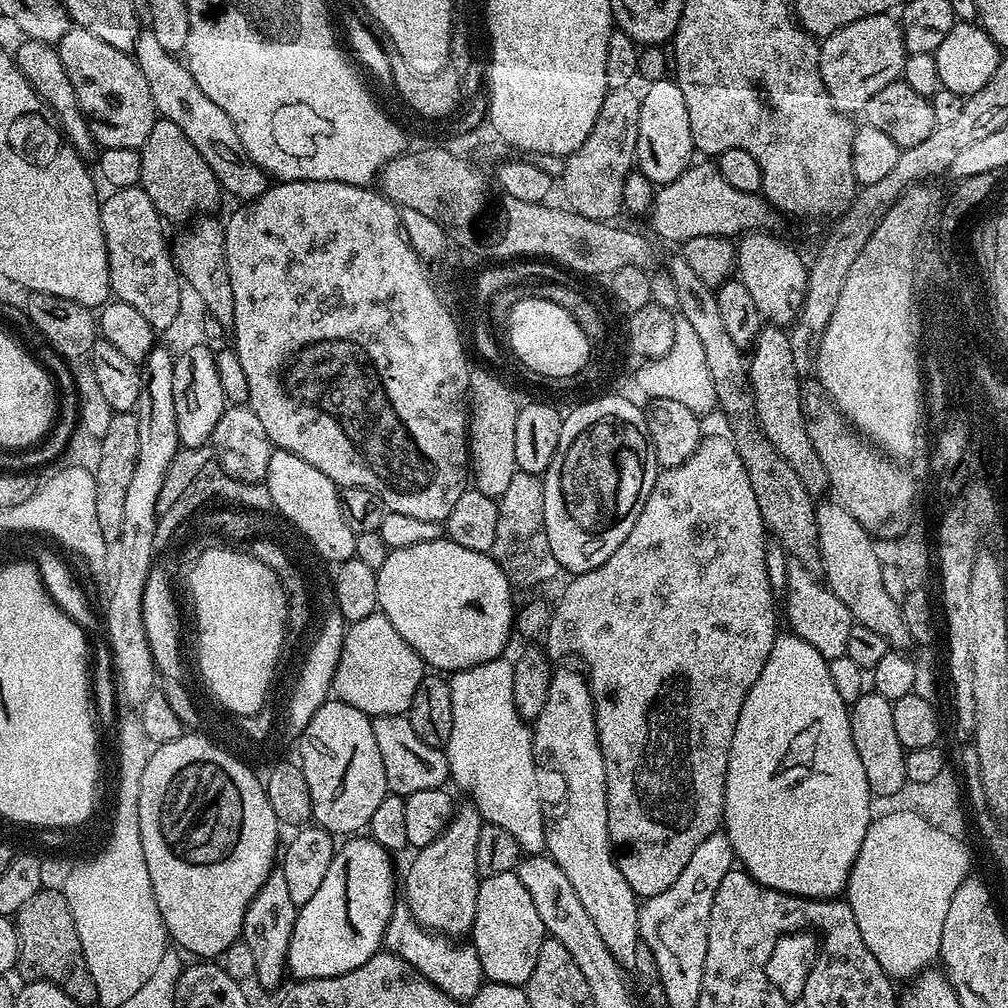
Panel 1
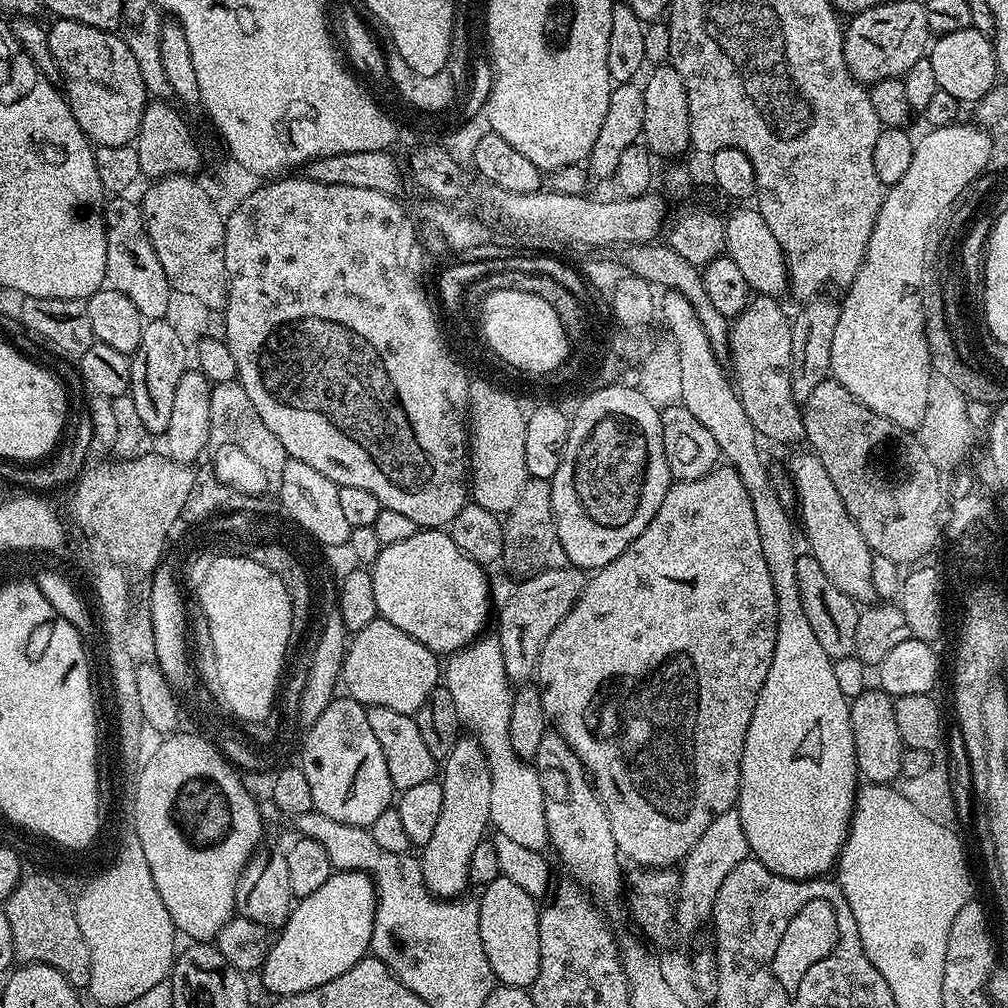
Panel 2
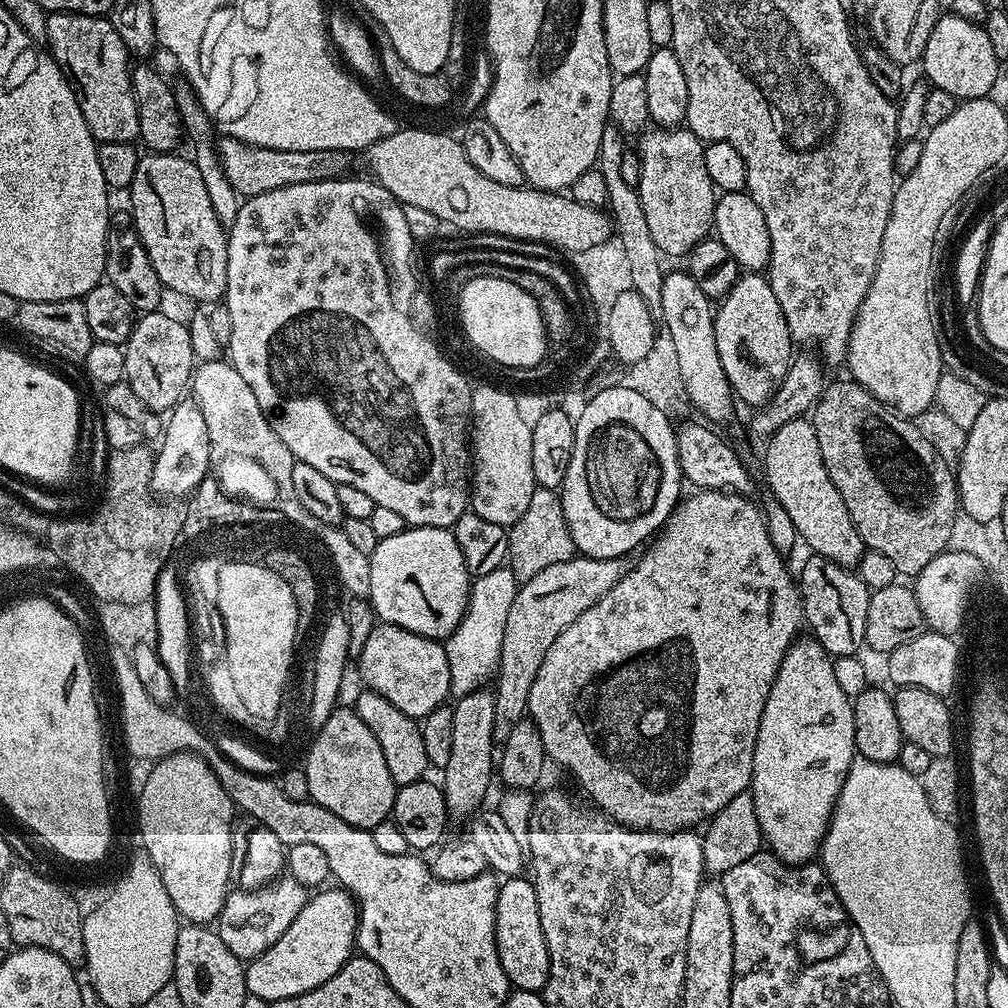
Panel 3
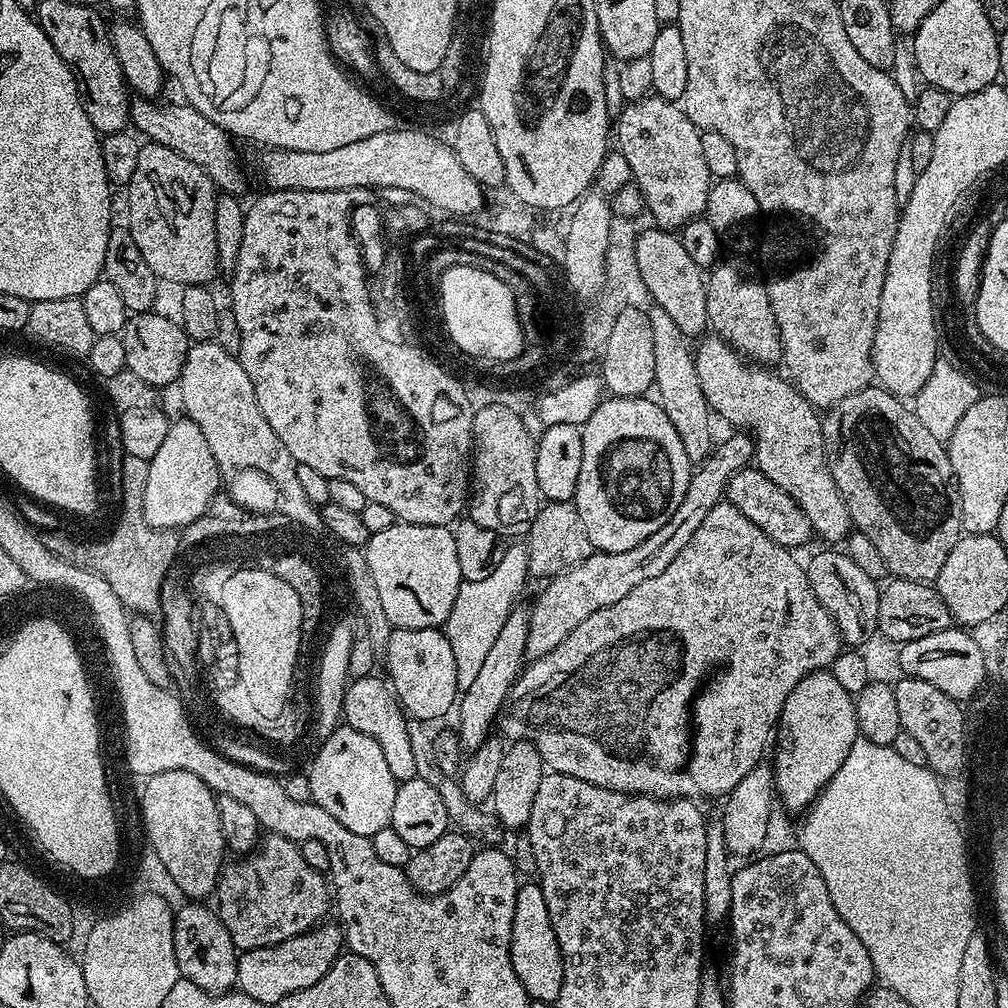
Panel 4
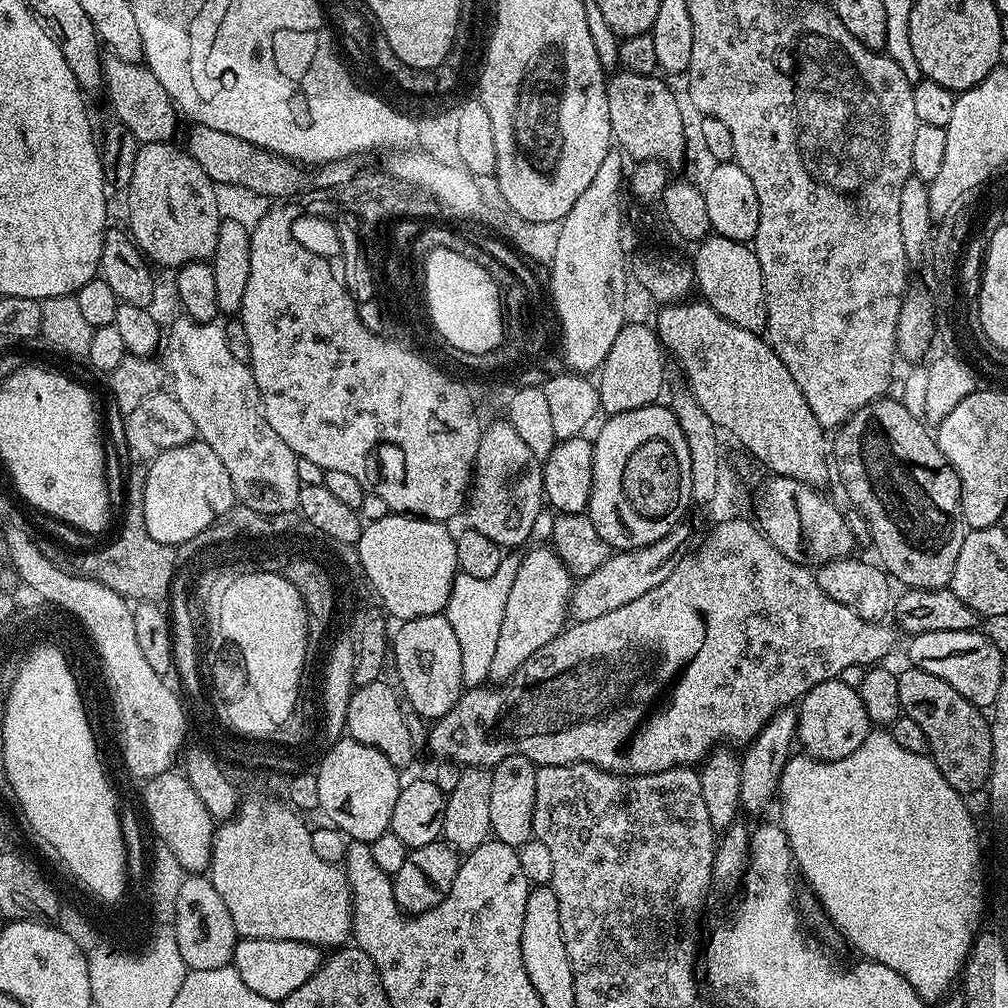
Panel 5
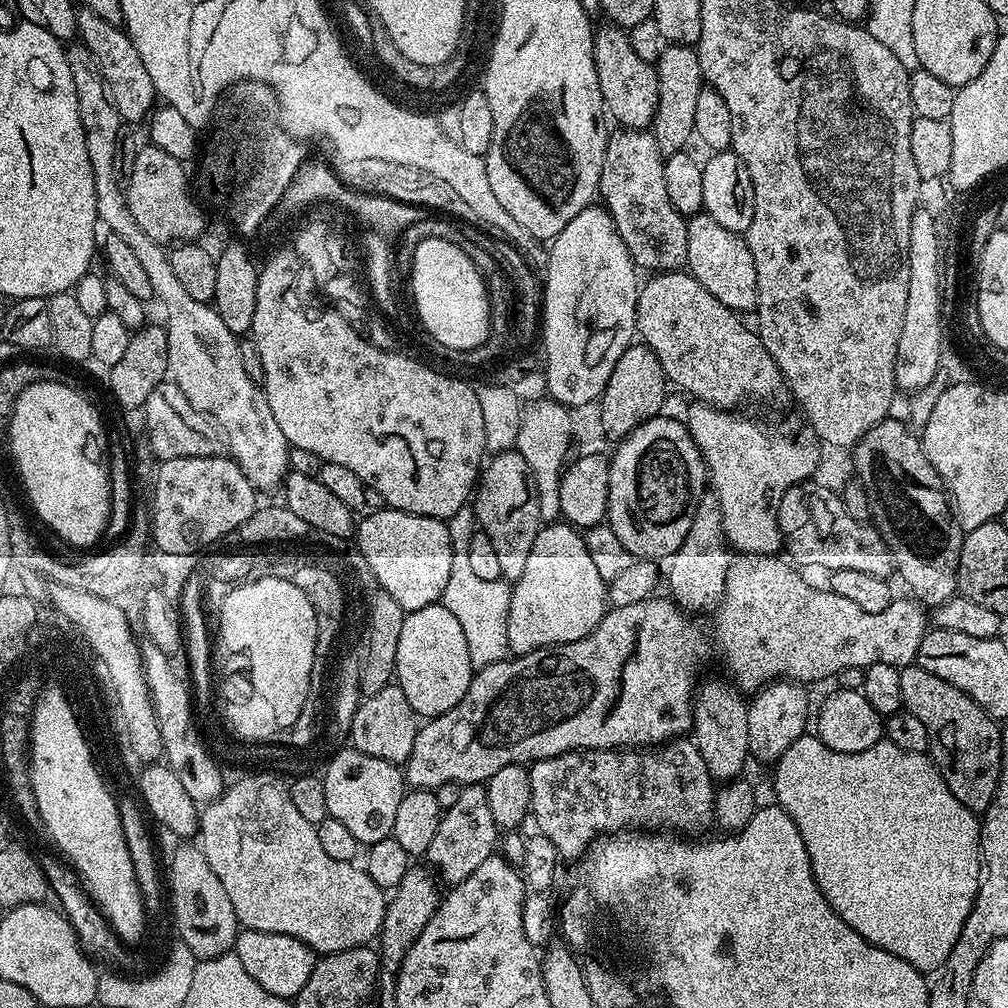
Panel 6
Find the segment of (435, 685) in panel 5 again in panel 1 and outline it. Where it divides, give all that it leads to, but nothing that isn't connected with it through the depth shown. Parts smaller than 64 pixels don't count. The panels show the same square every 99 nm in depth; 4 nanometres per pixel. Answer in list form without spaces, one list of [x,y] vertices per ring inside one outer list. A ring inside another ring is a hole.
[[[377,614],[347,625],[332,691],[335,699],[362,710],[369,718],[402,716],[414,702],[414,690],[425,675],[426,665],[418,653],[383,614]]]

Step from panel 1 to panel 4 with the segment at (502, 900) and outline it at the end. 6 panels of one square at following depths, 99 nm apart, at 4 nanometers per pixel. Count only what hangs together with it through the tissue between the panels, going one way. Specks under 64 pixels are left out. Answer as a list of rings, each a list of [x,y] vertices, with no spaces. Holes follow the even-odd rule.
[[[521,883],[517,887],[514,926],[510,938],[510,958],[514,966],[514,974],[518,974],[518,982],[522,982],[529,1001],[537,1000],[546,1002],[549,1006],[555,1005],[562,990],[564,967],[554,926],[550,926],[550,910],[546,910],[546,898],[542,894],[539,883]]]

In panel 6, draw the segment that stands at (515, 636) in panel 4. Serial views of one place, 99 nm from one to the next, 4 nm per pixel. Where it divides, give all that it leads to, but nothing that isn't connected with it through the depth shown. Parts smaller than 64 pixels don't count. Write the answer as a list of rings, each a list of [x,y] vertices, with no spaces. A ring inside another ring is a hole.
[[[567,522],[545,523],[538,538],[534,538],[534,547],[530,550],[530,559],[526,561],[525,573],[512,584],[510,614],[506,622],[509,649],[513,653],[523,654],[555,644],[578,642],[594,631],[609,608],[608,584],[602,574],[598,574],[598,566],[594,566],[594,558],[583,535]]]

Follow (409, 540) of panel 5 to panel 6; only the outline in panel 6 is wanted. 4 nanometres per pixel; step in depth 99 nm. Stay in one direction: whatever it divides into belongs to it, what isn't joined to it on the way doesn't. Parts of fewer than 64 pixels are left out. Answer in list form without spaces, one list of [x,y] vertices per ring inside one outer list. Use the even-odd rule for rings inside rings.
[[[387,506],[379,512],[368,512],[365,517],[365,520],[359,521],[354,540],[383,591],[390,594],[390,598],[394,598],[394,602],[398,602],[405,613],[422,610],[422,606],[437,603],[443,597],[446,582],[450,582],[452,543],[447,523],[436,520],[433,516],[415,516]]]

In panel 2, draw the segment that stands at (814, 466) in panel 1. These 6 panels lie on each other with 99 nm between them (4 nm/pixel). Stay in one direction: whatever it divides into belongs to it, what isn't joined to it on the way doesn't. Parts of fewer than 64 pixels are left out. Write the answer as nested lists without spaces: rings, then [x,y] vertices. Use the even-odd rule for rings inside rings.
[[[753,295],[742,314],[731,321],[728,333],[728,354],[732,364],[730,372],[742,402],[742,410],[746,410],[746,418],[750,418],[757,433],[765,441],[768,439],[776,444],[796,444],[801,443],[805,437],[801,405],[790,390],[792,321],[780,303],[775,296]]]

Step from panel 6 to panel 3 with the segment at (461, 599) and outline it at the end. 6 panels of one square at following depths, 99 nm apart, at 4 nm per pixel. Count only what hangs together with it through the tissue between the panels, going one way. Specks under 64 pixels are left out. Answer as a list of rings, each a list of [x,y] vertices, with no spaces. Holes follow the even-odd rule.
[[[505,566],[498,570],[490,570],[490,574],[482,574],[471,581],[468,590],[468,608],[464,611],[462,622],[458,622],[456,629],[450,633],[448,639],[443,641],[446,650],[446,662],[450,662],[451,695],[459,698],[471,692],[481,691],[484,684],[493,679],[500,662],[502,650],[502,634],[506,634],[506,614],[510,614],[510,606],[514,606],[514,598],[518,582],[514,578],[511,568]]]

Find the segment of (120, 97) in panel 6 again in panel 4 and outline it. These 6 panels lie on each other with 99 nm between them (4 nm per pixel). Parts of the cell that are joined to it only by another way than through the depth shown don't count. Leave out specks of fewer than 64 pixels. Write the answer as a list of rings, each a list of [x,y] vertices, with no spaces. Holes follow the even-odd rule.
[[[152,98],[133,99],[130,104],[131,127],[145,141],[161,144],[174,150],[174,154],[182,154],[182,158],[190,158],[190,162],[194,162],[194,166],[201,168],[221,193],[240,194],[248,184],[248,176],[244,173],[244,164],[240,161],[239,150],[236,149],[237,141],[229,132],[222,126],[210,122],[206,114],[202,114],[187,102],[156,103],[160,102]]]

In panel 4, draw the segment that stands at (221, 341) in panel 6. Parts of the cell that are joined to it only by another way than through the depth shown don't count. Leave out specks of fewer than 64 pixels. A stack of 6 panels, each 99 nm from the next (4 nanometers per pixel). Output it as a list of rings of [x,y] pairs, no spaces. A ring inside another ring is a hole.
[[[196,342],[184,355],[184,365],[180,371],[178,389],[180,400],[184,403],[183,415],[193,420],[202,430],[207,444],[210,445],[210,454],[214,454],[214,462],[218,462],[218,470],[222,481],[223,491],[238,507],[251,513],[264,513],[265,515],[284,515],[301,529],[320,532],[322,525],[317,505],[306,498],[306,490],[298,482],[296,459],[282,446],[278,434],[270,430],[270,422],[262,418],[262,410],[256,401],[254,386],[240,364],[239,359],[228,354],[222,346],[215,342]]]

